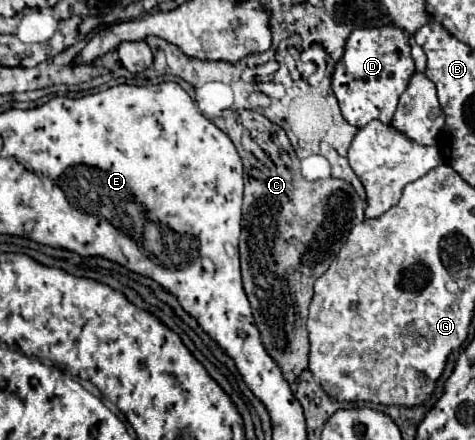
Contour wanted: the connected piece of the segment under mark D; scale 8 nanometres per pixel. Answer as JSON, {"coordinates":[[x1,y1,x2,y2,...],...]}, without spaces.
{"coordinates":[[394,26,354,30,348,38,346,52,336,64,332,76,332,90,338,98,342,116,358,128,366,126,372,120,390,124,398,106,398,98,408,88,408,82,414,72,416,70,414,60,410,56,410,44,402,30]]}

